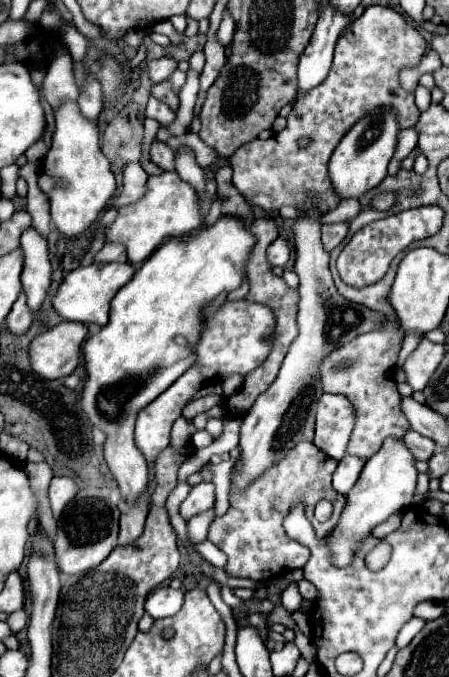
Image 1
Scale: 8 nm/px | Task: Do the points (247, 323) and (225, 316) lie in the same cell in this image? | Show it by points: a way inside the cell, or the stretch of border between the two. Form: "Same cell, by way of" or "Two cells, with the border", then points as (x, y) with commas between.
Same cell, by way of (237, 315)

